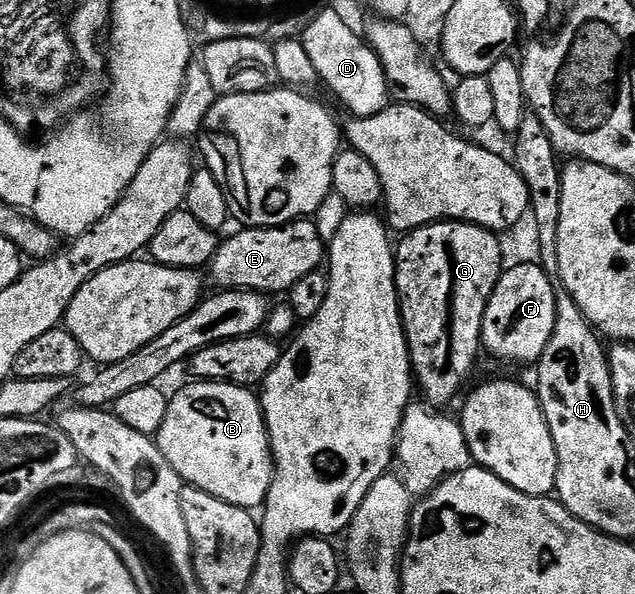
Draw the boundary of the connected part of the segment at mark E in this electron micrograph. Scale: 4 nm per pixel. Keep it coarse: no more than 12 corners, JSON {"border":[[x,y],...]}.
{"border":[[312,219],[222,239],[218,289],[288,293],[327,256]]}

